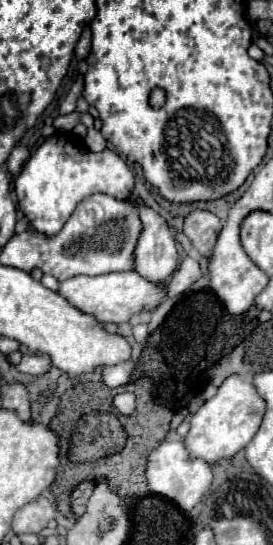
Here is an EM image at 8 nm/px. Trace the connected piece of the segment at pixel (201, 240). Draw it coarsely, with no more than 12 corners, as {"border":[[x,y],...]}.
{"border":[[207,209],[183,217],[183,233],[197,253],[211,255],[219,217]]}

